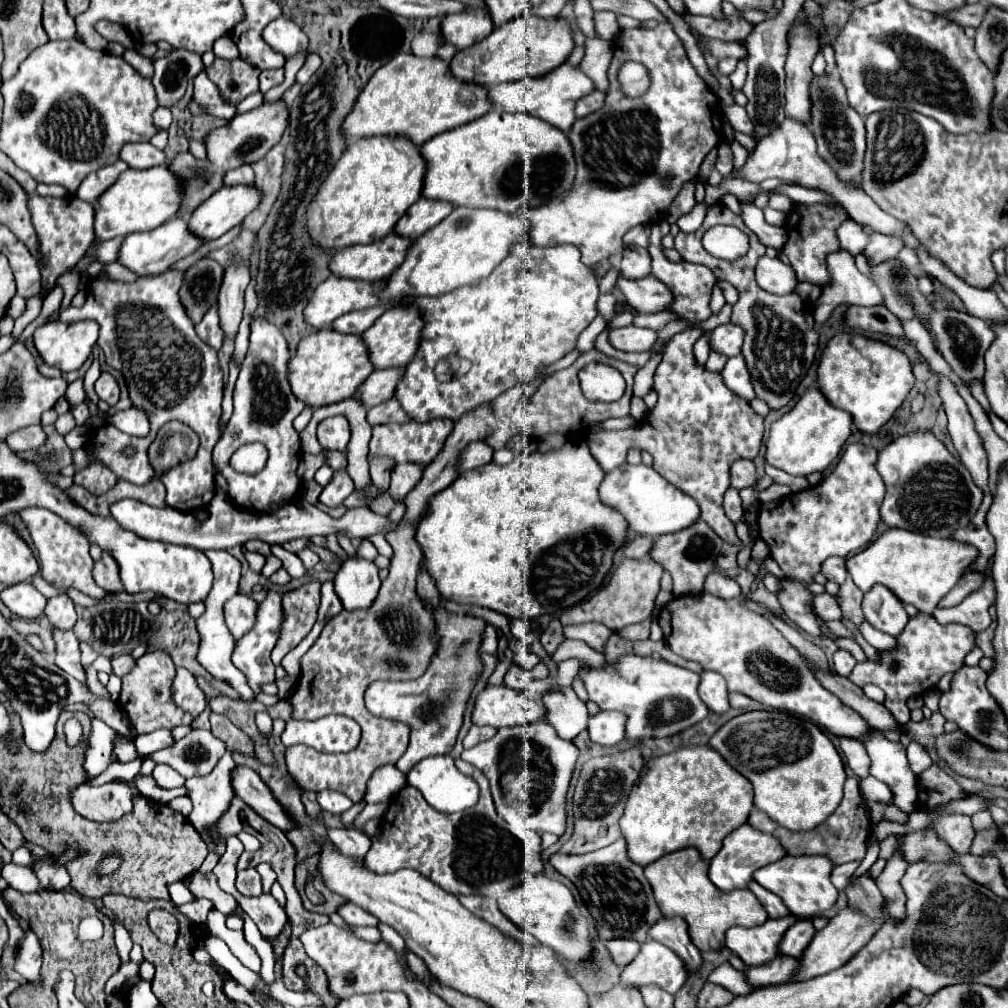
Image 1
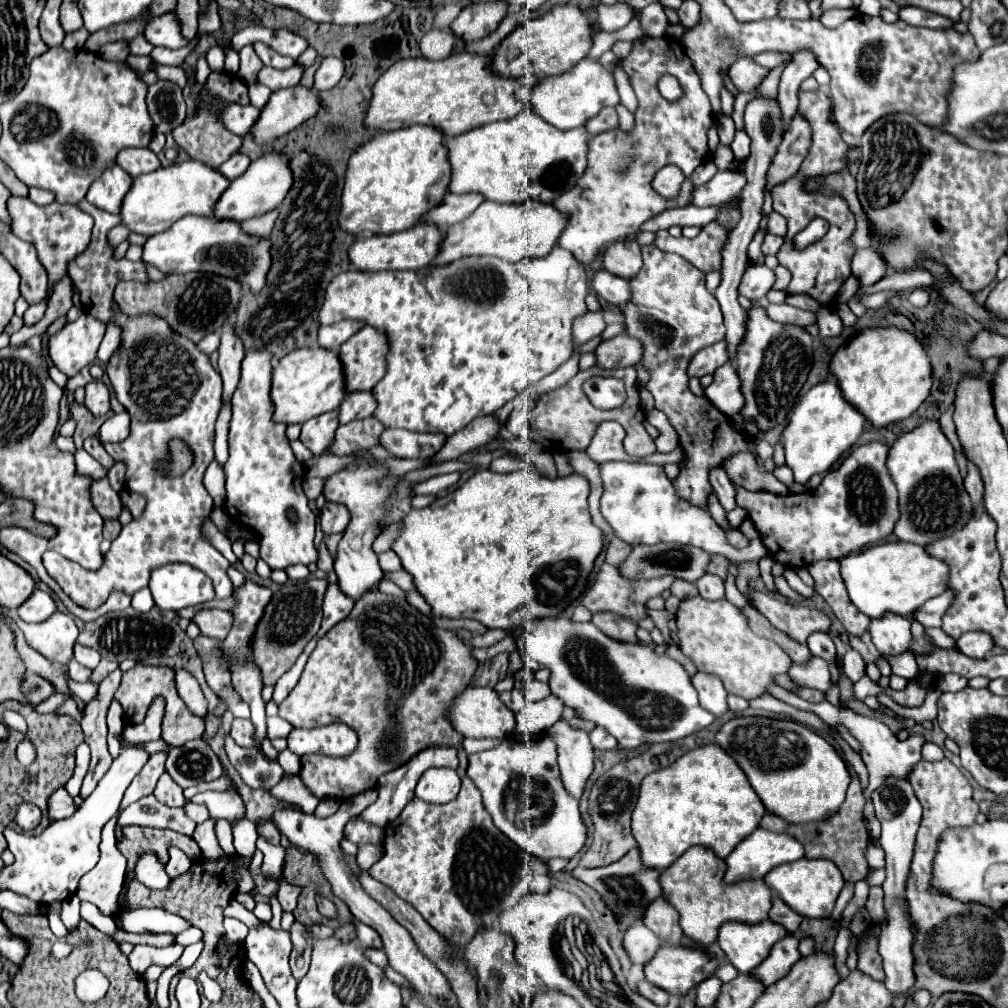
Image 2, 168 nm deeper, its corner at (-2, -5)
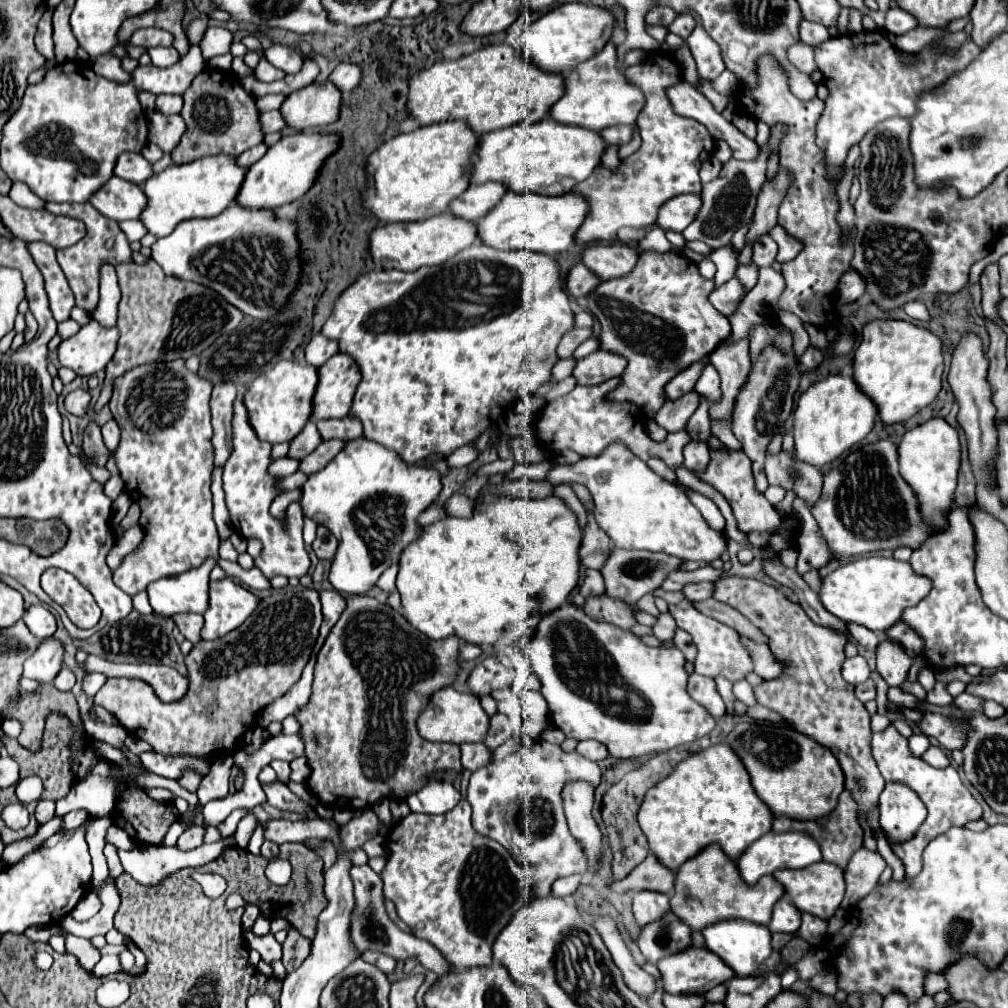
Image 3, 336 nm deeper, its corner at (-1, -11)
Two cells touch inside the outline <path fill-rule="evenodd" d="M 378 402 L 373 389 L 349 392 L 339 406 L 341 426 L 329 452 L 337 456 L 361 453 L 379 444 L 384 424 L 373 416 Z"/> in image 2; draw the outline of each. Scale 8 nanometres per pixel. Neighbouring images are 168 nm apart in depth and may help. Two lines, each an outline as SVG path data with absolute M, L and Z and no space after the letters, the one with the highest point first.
M373 389L349 392L339 406L340 424L373 416L376 408L378 408L378 402Z
M374 416L353 420L341 425L335 432L334 443L329 452L337 456L361 453L379 444L384 424Z

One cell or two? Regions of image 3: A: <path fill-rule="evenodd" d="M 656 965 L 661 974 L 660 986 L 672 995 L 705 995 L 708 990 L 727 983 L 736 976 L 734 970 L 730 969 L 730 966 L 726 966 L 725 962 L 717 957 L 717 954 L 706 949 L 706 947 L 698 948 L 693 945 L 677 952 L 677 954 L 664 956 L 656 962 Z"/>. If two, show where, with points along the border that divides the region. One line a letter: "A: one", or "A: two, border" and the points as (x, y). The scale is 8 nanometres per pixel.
A: one

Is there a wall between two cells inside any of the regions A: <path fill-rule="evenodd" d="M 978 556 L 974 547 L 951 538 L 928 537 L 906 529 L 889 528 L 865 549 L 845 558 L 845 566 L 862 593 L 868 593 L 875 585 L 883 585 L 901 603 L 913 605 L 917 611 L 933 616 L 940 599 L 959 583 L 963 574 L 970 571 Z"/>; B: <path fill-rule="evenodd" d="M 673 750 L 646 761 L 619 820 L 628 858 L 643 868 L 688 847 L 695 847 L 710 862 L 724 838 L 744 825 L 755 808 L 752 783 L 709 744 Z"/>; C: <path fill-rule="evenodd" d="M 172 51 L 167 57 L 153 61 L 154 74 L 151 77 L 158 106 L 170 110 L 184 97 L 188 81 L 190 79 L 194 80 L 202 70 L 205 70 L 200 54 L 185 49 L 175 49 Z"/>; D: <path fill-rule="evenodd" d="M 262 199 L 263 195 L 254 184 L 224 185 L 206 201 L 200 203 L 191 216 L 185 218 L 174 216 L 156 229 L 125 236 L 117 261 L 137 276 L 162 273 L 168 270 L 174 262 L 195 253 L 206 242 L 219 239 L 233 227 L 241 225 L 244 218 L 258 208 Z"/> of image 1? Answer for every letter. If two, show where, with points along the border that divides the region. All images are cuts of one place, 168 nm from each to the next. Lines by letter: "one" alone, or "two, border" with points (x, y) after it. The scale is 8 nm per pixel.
A: one
B: one
C: one
D: two, border (188, 217), (188, 227), (206, 241)

